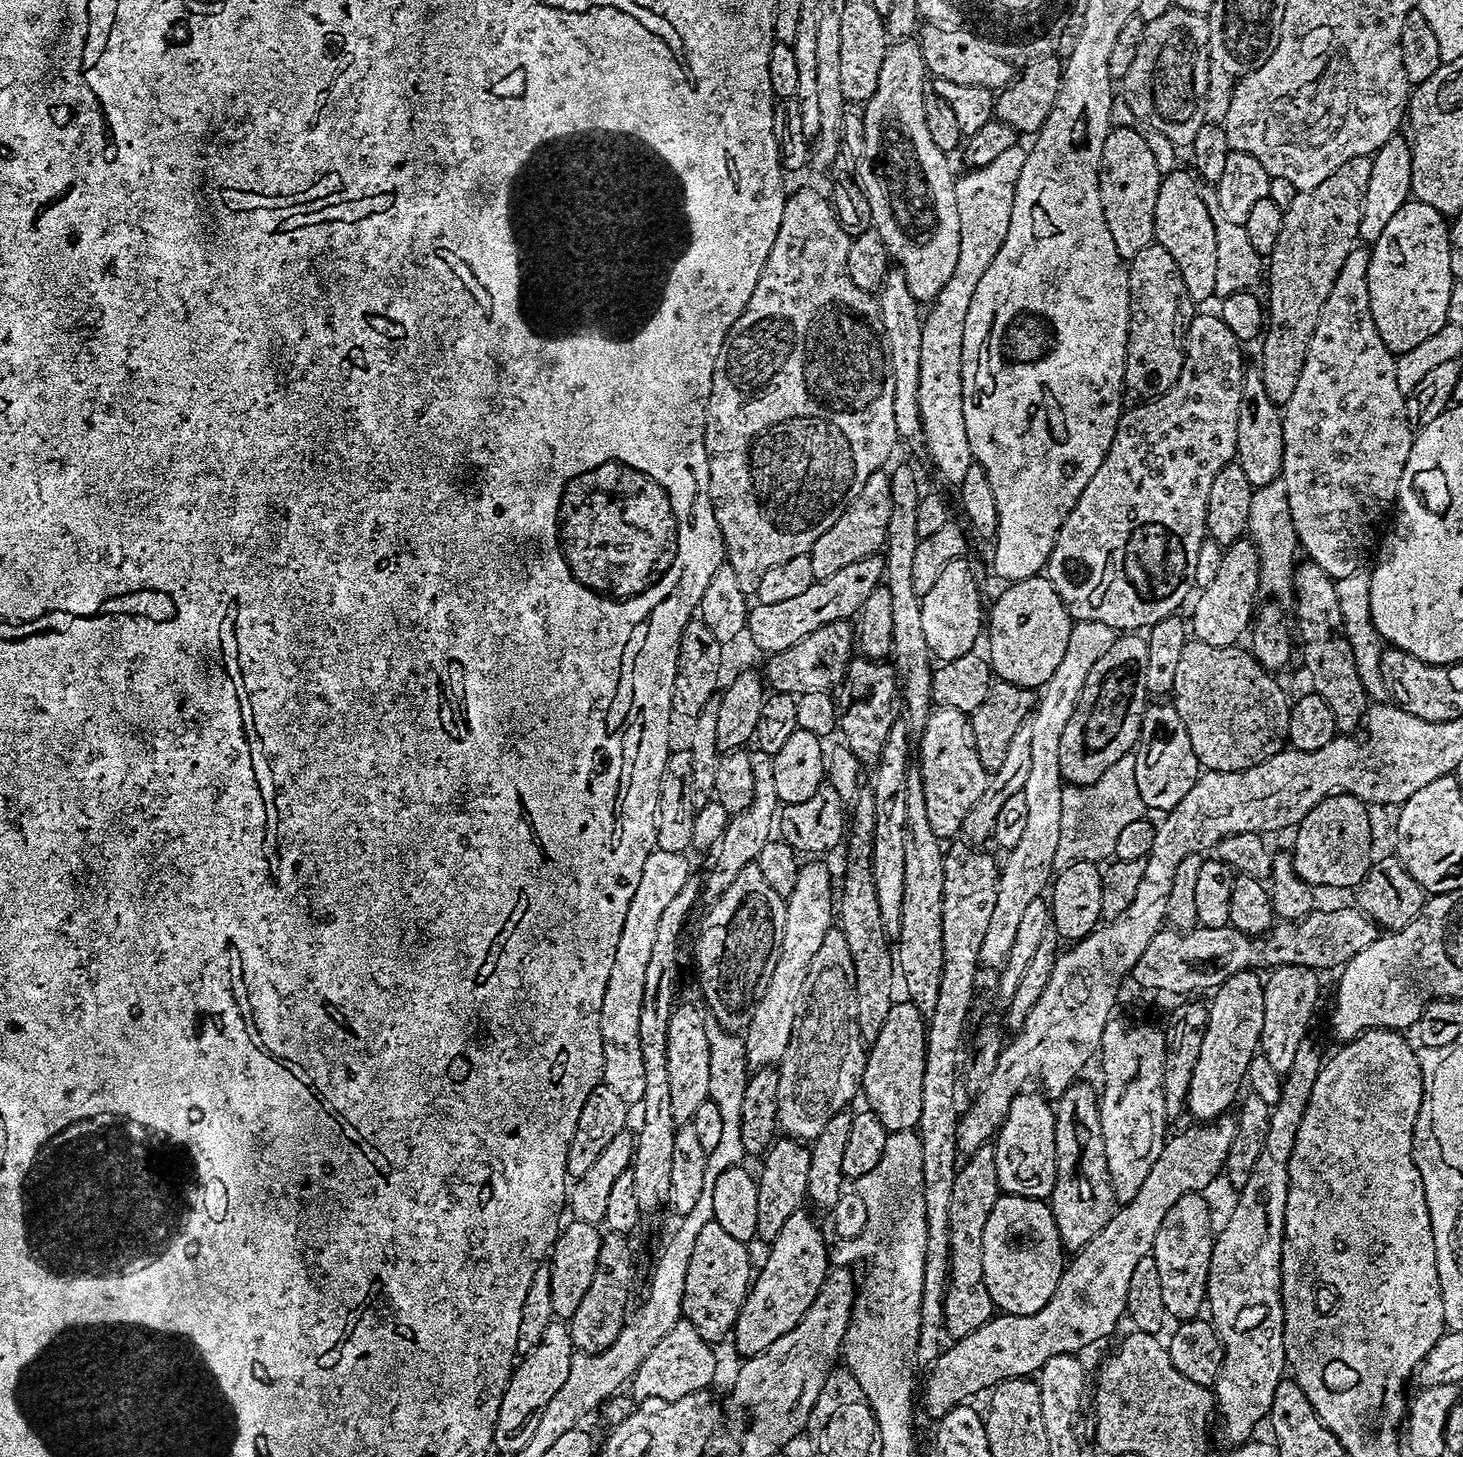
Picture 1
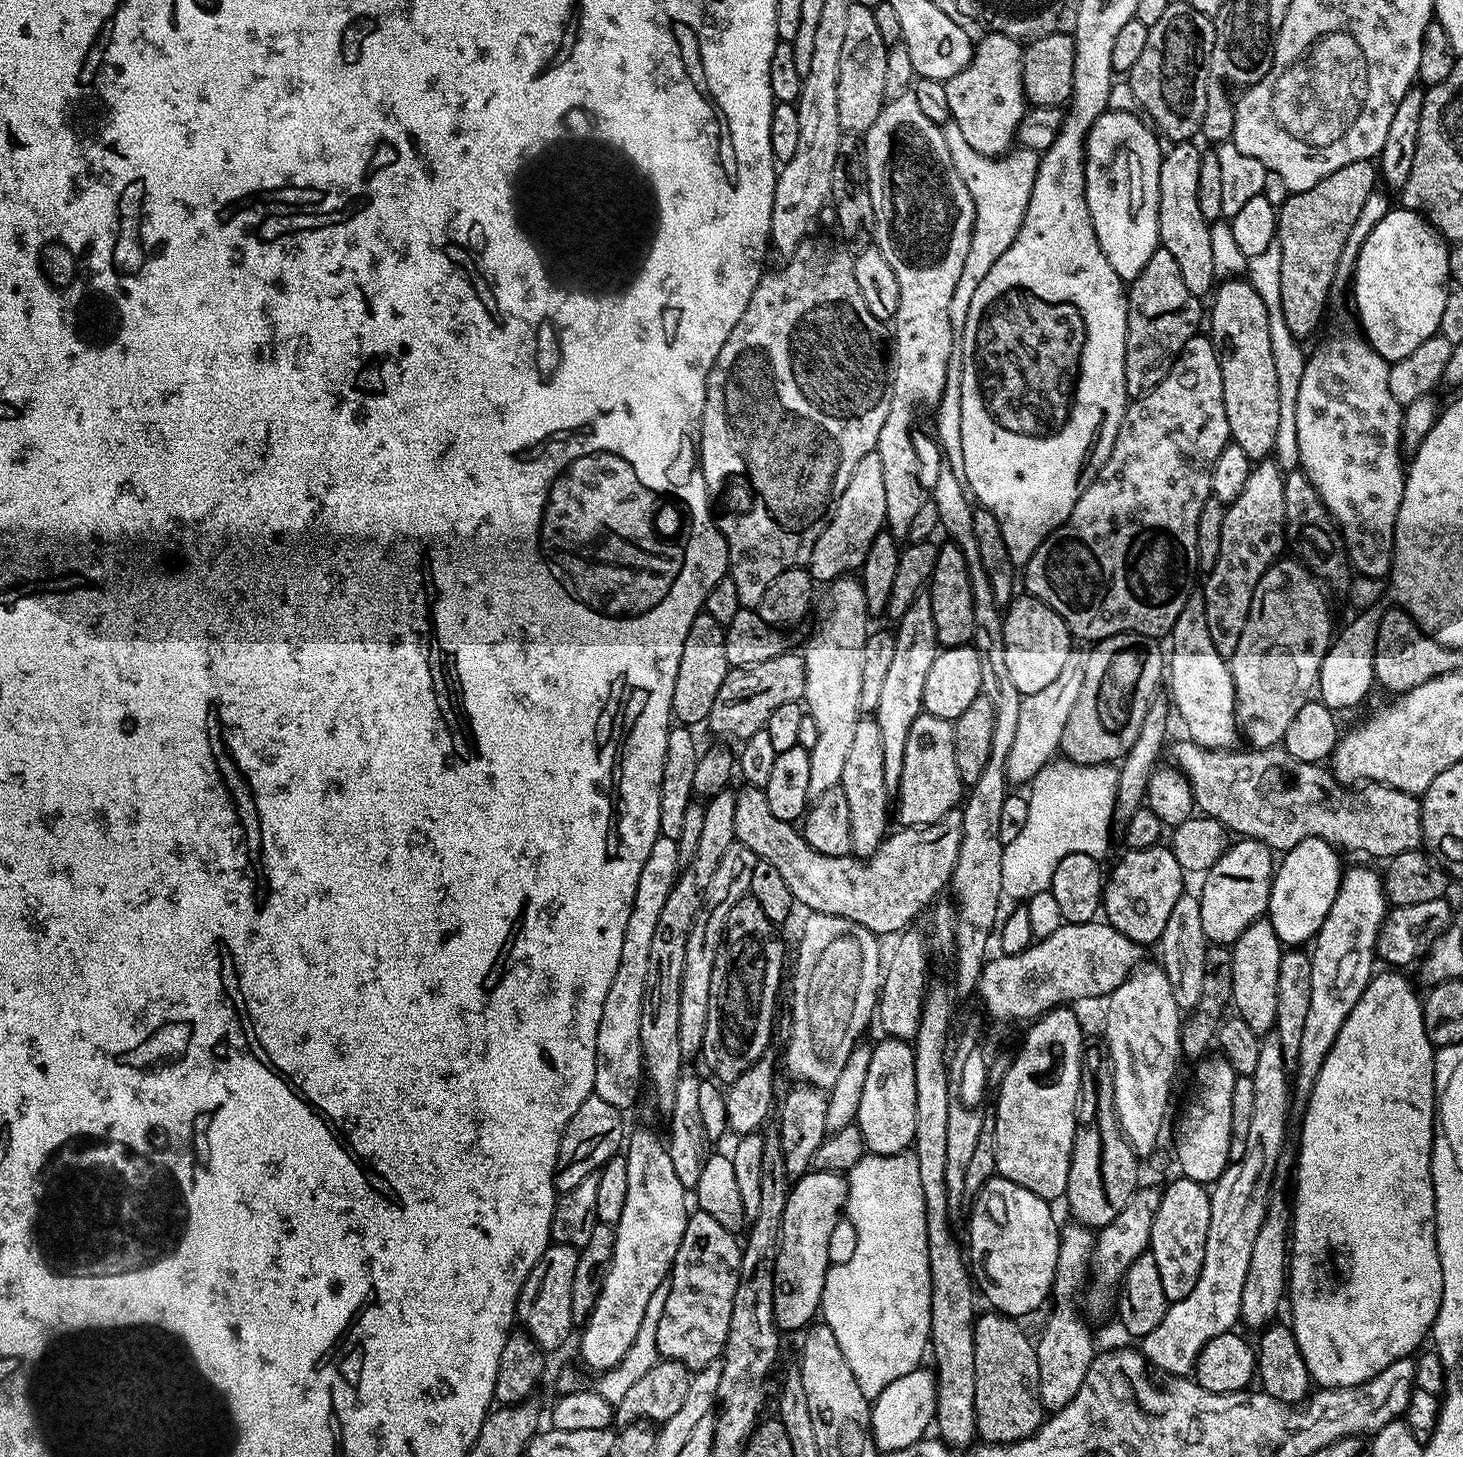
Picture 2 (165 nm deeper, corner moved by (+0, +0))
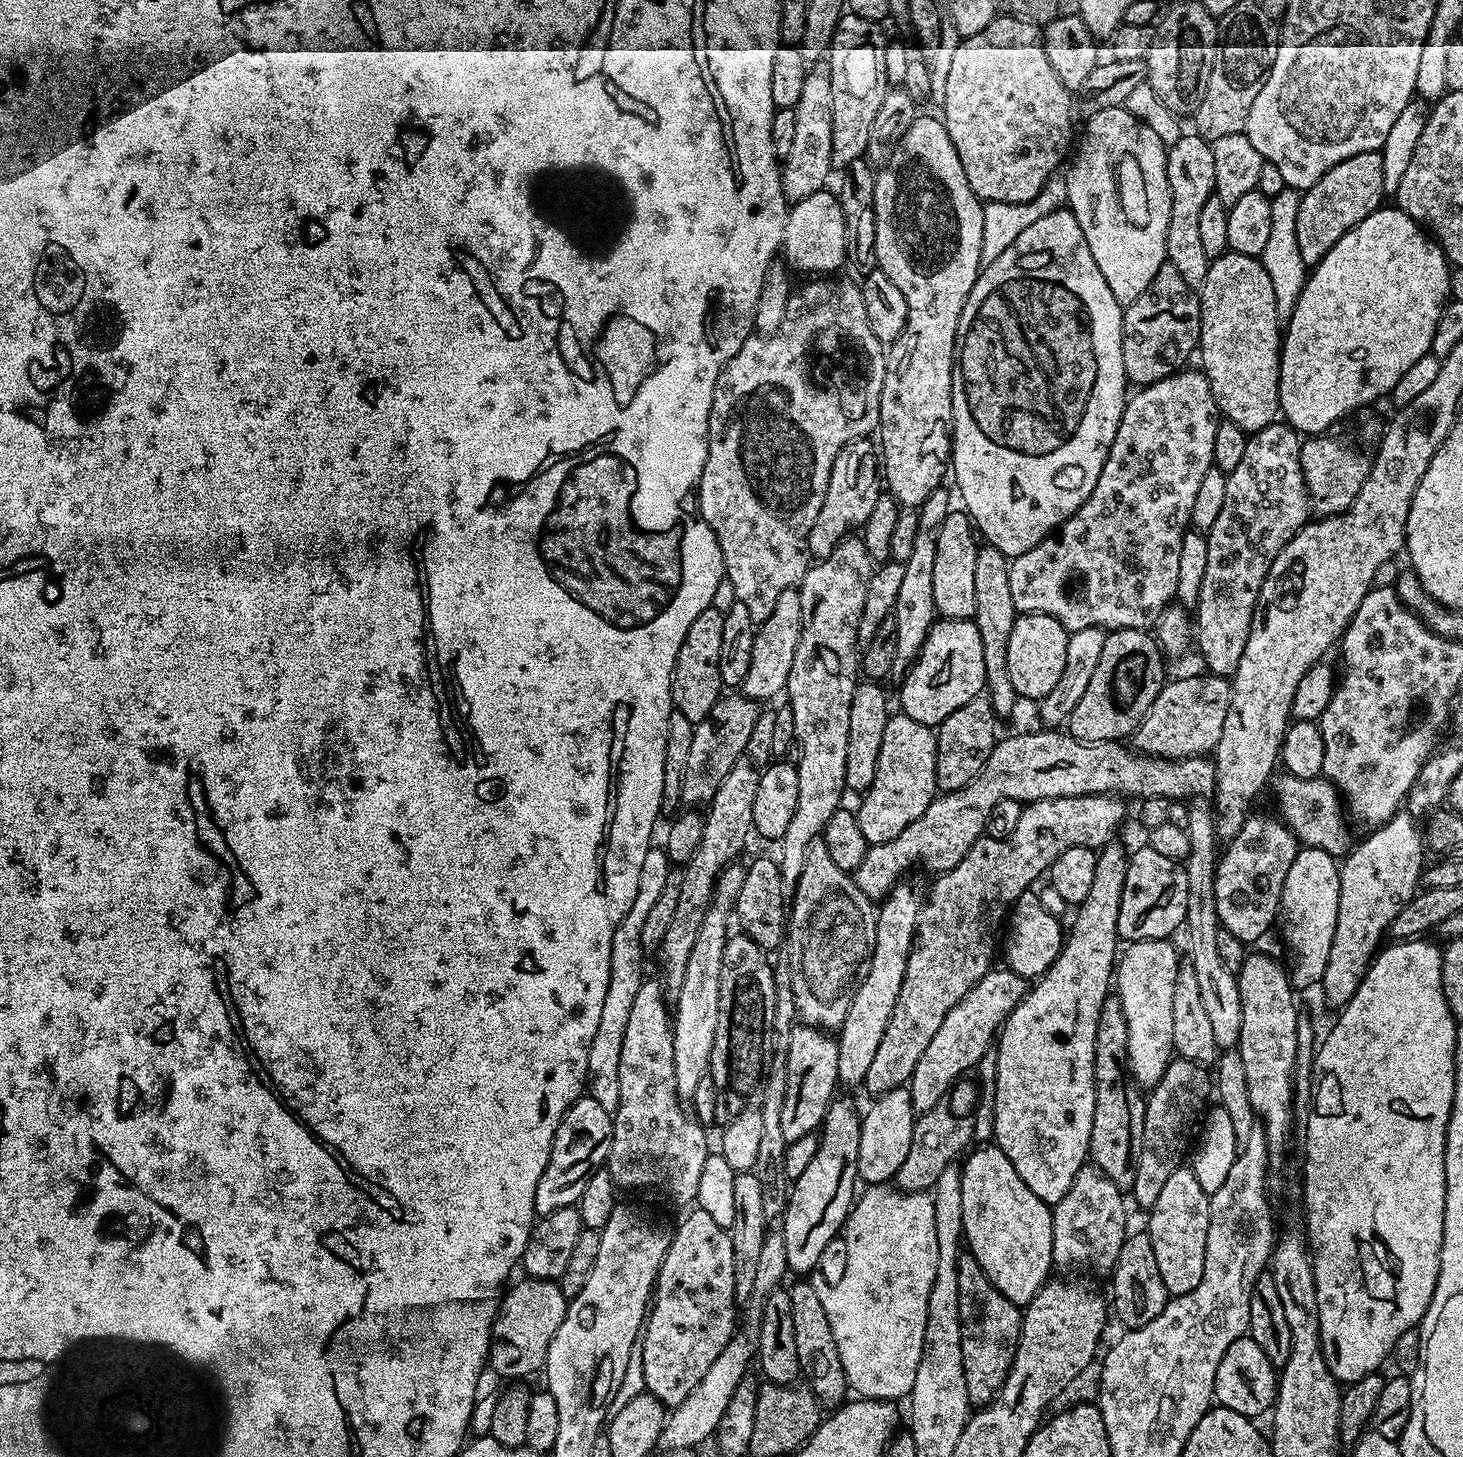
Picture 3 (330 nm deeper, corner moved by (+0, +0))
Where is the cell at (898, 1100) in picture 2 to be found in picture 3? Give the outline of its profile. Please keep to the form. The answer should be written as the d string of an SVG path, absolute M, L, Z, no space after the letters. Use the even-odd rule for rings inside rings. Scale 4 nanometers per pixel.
M907 1087L884 1092L871 1103L868 1113L865 1111L860 1121L856 1170L861 1181L882 1184L895 1177L902 1161L906 1159L906 1153L910 1150L910 1134L914 1134L914 1122L918 1113L912 1109L912 1099Z

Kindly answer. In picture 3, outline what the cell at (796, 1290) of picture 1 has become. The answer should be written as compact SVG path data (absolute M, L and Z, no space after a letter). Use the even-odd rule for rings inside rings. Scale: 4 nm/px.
M833 1099L818 1136L818 1150L810 1166L806 1166L806 1170L802 1170L802 1174L795 1177L791 1185L788 1207L782 1217L782 1231L786 1242L786 1262L793 1273L808 1274L804 1272L817 1271L822 1249L830 1241L837 1239L854 1207L854 1193L857 1191L856 1184L858 1185L856 1163L861 1119L861 1113L856 1113L856 1108L850 1101Z

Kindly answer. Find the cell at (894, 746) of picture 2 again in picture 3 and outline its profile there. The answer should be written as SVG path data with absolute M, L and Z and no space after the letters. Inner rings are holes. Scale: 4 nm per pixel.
M937 494L926 498L926 502L920 505L918 511L920 514L918 538L914 538L914 550L910 558L903 561L906 574L902 578L902 586L898 589L898 602L894 613L898 630L898 650L892 670L896 674L907 673L912 667L938 616L934 606L934 554L938 552L938 530L944 519L948 517L950 506L943 496Z

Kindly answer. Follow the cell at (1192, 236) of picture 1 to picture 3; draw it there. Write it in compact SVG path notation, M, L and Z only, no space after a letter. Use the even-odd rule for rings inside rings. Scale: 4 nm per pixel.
M1181 134L1178 142L1167 149L1168 185L1170 186L1170 226L1166 234L1167 263L1173 264L1182 274L1186 286L1197 290L1206 282L1210 261L1200 241L1199 219L1206 198L1214 194L1214 154L1209 141L1195 134Z

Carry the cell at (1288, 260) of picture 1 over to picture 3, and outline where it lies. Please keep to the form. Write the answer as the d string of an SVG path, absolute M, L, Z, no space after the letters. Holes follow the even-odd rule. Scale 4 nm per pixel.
M1379 152L1354 154L1354 158L1346 158L1338 162L1338 166L1326 170L1326 174L1322 174L1322 178L1314 182L1314 186L1303 189L1298 206L1298 254L1302 254L1305 265L1316 265L1331 250L1334 242L1342 238L1342 234L1346 234L1351 228L1358 226L1358 222L1370 218L1370 214L1378 211L1385 203L1384 199L1386 193L1382 182L1382 158Z

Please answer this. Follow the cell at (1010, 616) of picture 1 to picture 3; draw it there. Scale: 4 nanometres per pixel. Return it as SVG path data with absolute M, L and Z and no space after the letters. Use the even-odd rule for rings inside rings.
M1041 612L1017 615L1008 643L1008 673L1017 697L1029 696L1033 702L1039 702L1058 686L1058 678L1062 678L1066 666L1068 638L1064 625L1053 616Z

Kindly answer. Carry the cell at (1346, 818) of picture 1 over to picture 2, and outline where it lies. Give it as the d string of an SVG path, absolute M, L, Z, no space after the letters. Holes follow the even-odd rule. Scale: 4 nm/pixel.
M1306 838L1306 842L1298 842L1298 846L1283 853L1284 861L1275 865L1266 918L1274 926L1281 945L1304 946L1315 937L1340 889L1340 856L1325 840Z

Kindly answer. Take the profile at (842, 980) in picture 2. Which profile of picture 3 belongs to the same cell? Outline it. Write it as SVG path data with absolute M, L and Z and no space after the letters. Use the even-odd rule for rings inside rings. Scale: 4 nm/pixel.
M817 842L809 848L808 860L804 863L802 874L796 883L796 892L790 897L790 911L786 916L786 949L788 948L786 959L790 966L790 978L792 979L792 993L796 1003L796 1011L803 1023L811 1024L812 1027L821 1030L839 1030L842 1026L842 1022L846 1018L846 1010L852 1001L853 991L864 969L868 967L868 960L871 958L874 950L877 911L877 905L870 898L866 898L866 894L862 894L862 890L857 886L855 879L849 873L838 870L838 865L830 859L830 850L826 850L823 843Z

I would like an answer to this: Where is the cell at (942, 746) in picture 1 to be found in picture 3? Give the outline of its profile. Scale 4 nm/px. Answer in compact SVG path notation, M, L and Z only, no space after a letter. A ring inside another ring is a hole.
M903 714L889 715L886 730L882 733L882 750L878 750L878 770L874 774L874 782L863 793L860 808L855 809L858 827L866 834L869 846L890 842L890 838L898 838L910 822L922 818L926 814L926 806L938 795L936 786L936 733L931 727L922 722L914 722L914 718Z

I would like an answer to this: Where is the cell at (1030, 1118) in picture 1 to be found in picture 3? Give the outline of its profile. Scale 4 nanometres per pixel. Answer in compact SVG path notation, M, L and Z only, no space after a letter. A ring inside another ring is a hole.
M1109 842L1096 853L1096 865L1094 866L1094 883L1086 898L1075 909L1076 917L1072 920L1072 929L1067 929L1064 937L1064 947L1061 948L1058 958L1043 976L1035 981L1036 984L1027 989L1023 1000L1016 1009L1008 1015L998 1036L1002 1042L995 1045L998 1050L998 1074L996 1075L996 1105L994 1106L994 1143L996 1147L1010 1158L1010 1166L1018 1170L1018 1178L1030 1186L1030 1190L1042 1203L1055 1206L1070 1190L1074 1182L1074 1174L1089 1159L1088 1147L1090 1146L1090 1130L1094 1126L1094 1038L1098 1034L1098 1014L1102 1010L1102 1002L1110 995L1110 985L1114 980L1114 969L1118 963L1118 906L1122 906L1122 886L1126 886L1126 870L1128 869L1129 849L1124 849L1117 842Z

